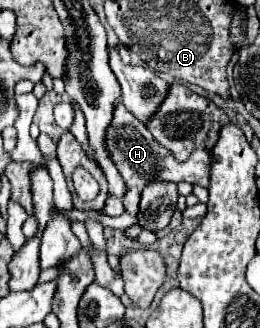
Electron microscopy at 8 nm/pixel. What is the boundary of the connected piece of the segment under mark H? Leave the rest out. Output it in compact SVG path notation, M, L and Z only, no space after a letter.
M116 104L114 110L114 118L112 124L106 132L106 148L114 160L114 164L118 166L122 178L126 180L126 186L132 188L144 188L150 182L156 180L168 180L168 182L190 182L190 184L198 184L208 188L210 186L210 152L208 150L196 150L192 152L192 156L178 164L170 152L166 152L148 132L148 128L138 122L136 118L132 118L132 114L122 106Z

